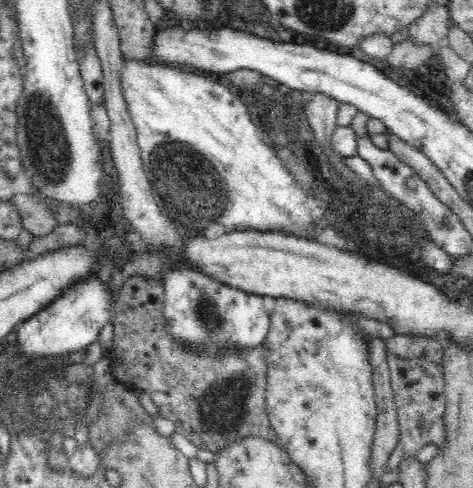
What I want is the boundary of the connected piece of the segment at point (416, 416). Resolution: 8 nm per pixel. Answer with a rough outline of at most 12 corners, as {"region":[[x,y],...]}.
{"region":[[387,351],[400,429],[385,471],[445,445],[440,364]]}

